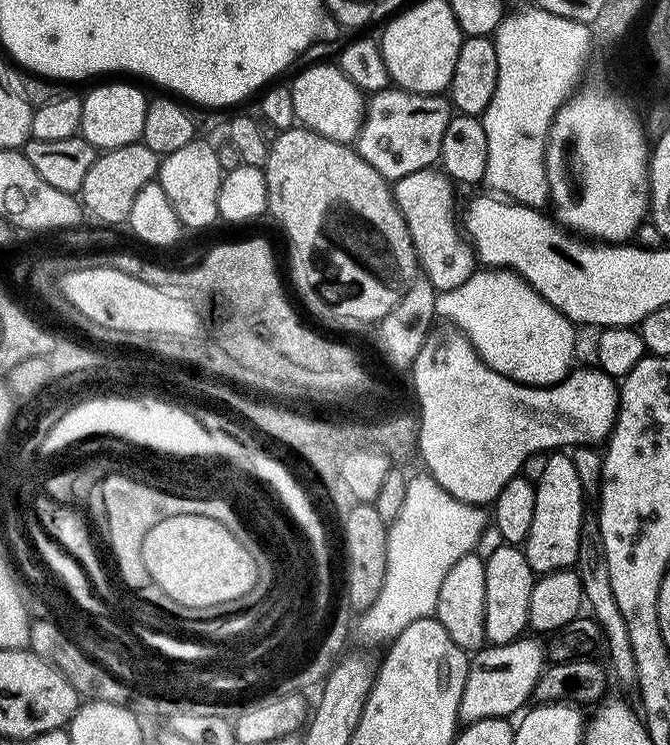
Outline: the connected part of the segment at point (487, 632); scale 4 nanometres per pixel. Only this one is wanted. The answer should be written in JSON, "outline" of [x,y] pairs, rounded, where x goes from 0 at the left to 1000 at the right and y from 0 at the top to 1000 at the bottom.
{"outline":[[[748,729],[746,736],[740,736],[734,742],[727,742],[722,758],[725,760],[725,824],[722,826],[722,858],[728,864],[760,864],[764,859],[775,859],[778,854],[784,852],[788,843],[788,820],[791,819],[791,792],[797,783],[797,769],[791,754],[785,754],[782,748],[781,734],[766,733],[761,730]]]}

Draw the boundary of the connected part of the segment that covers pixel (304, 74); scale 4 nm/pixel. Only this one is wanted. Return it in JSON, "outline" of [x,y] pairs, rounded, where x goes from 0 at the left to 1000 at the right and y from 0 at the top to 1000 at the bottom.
{"outline":[[[466,86],[454,91],[433,109],[439,132],[439,153],[452,170],[481,180],[499,191],[519,193],[530,189],[543,162],[545,125],[539,123],[516,99],[500,86]]]}

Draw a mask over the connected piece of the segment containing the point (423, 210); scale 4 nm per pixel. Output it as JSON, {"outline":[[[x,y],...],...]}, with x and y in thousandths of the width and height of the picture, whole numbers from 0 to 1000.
{"outline":[[[649,224],[618,228],[618,234],[606,234],[606,239],[594,239],[584,248],[588,271],[612,309],[625,364],[657,395],[690,384],[713,360],[709,337],[684,299],[681,258],[675,251],[676,243]]]}

